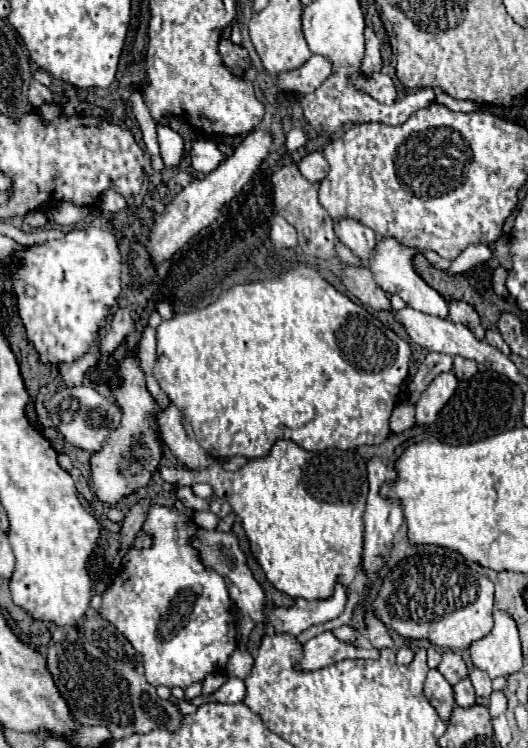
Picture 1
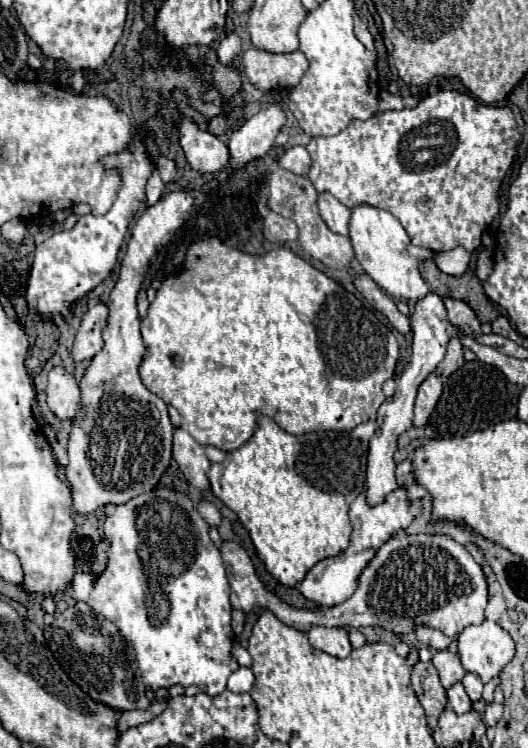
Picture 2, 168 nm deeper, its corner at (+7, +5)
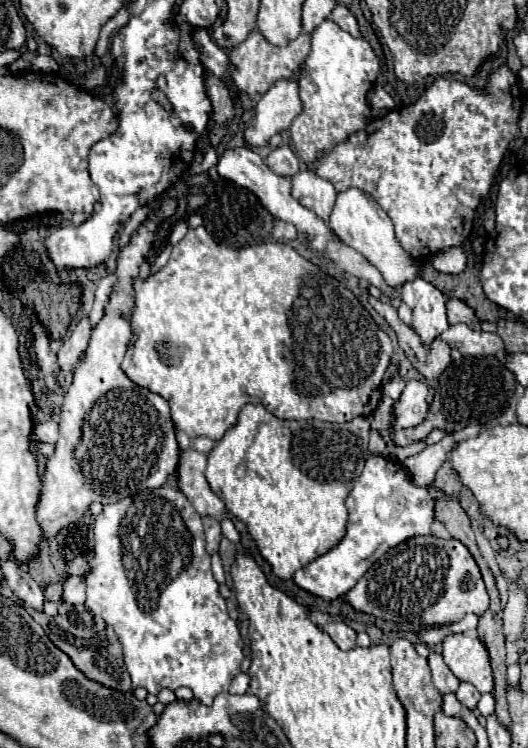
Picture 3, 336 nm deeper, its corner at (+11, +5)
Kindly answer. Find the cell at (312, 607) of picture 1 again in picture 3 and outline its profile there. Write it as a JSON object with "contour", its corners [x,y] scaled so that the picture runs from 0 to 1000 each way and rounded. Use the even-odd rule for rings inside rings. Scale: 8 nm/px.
{"contour":[[[722,607],[699,610],[684,636],[669,647],[653,668],[653,676],[661,682],[653,717],[619,738],[619,743],[604,743],[578,759],[563,762],[555,770],[559,781],[616,802],[653,797],[699,762],[706,749],[722,746],[737,733],[775,719],[816,714],[816,701],[824,698],[820,671],[824,668],[816,666],[813,655],[790,650],[756,618]]]}

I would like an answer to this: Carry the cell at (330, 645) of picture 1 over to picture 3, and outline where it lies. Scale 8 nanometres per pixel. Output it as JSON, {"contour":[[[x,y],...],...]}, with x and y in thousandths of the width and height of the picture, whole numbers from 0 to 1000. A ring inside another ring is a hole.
{"contour":[[[627,832],[627,834],[616,834],[612,842],[631,853],[631,858],[646,866],[646,869],[665,869],[672,866],[672,853],[676,853],[676,845],[669,840],[661,840],[657,834],[650,832]]]}

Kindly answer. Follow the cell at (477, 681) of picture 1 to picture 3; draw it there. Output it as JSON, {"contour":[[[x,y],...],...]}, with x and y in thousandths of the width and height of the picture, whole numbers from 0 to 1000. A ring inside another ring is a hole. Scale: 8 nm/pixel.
{"contour":[[[873,912],[869,922],[866,922],[866,936],[869,936],[869,939],[873,939],[877,944],[881,944],[881,947],[896,949],[896,947],[903,944],[907,933],[911,933],[911,928],[903,925],[903,920],[900,920],[896,914],[884,914],[884,912]]]}

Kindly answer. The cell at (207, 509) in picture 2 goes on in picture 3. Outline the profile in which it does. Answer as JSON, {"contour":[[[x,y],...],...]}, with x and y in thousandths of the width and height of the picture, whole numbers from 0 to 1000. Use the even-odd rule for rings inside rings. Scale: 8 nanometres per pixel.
{"contour":[[[388,690],[384,693],[384,703],[388,703],[388,722],[392,722],[392,738],[407,741],[415,735],[415,725],[419,725],[419,703],[407,693]]]}

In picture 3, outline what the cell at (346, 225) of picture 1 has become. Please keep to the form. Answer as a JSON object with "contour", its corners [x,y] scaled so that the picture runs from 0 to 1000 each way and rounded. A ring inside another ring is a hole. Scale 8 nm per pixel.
{"contour":[[[574,225],[551,238],[551,259],[563,265],[578,278],[593,281],[604,291],[616,297],[623,294],[623,286],[634,273],[634,251],[623,241],[612,241],[593,227]]]}

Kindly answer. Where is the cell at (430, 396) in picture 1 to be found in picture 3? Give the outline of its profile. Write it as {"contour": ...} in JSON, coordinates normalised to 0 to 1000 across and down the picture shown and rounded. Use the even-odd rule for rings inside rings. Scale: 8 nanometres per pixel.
{"contour":[[[775,508],[744,543],[744,575],[782,572],[809,556],[813,519],[794,508]]]}

